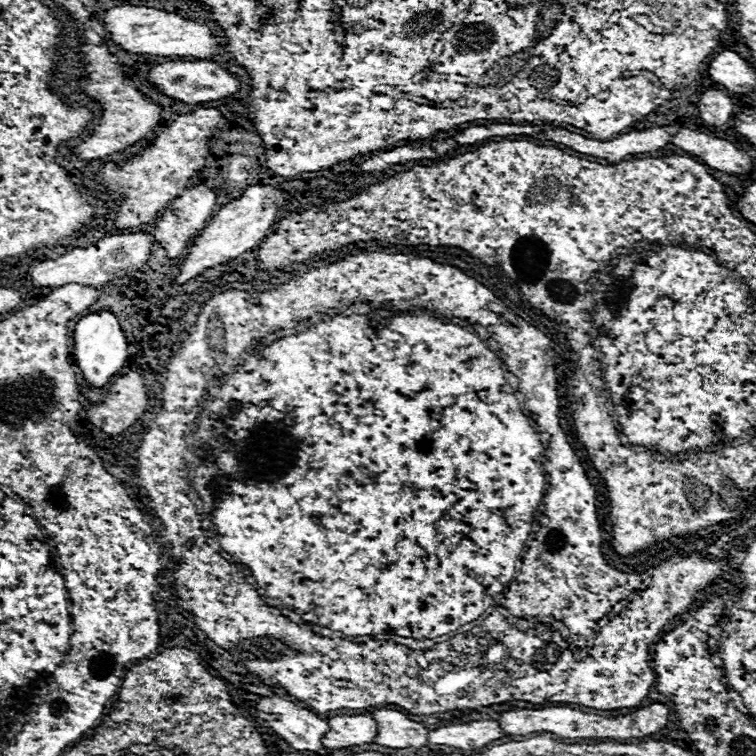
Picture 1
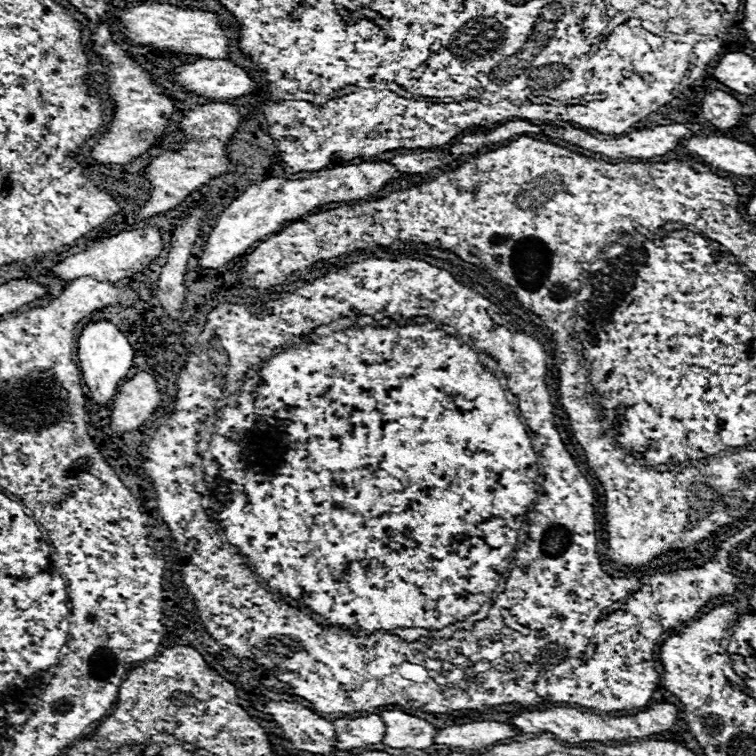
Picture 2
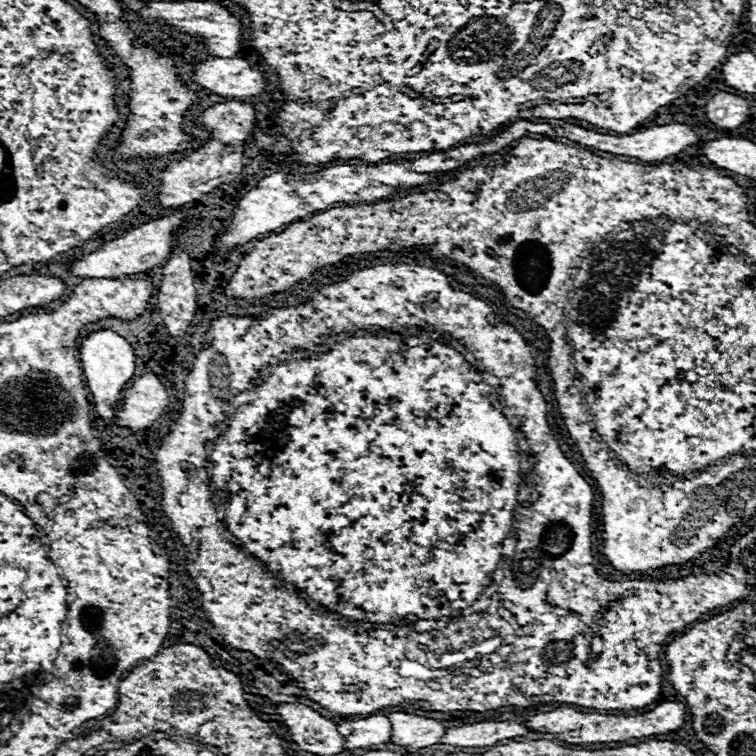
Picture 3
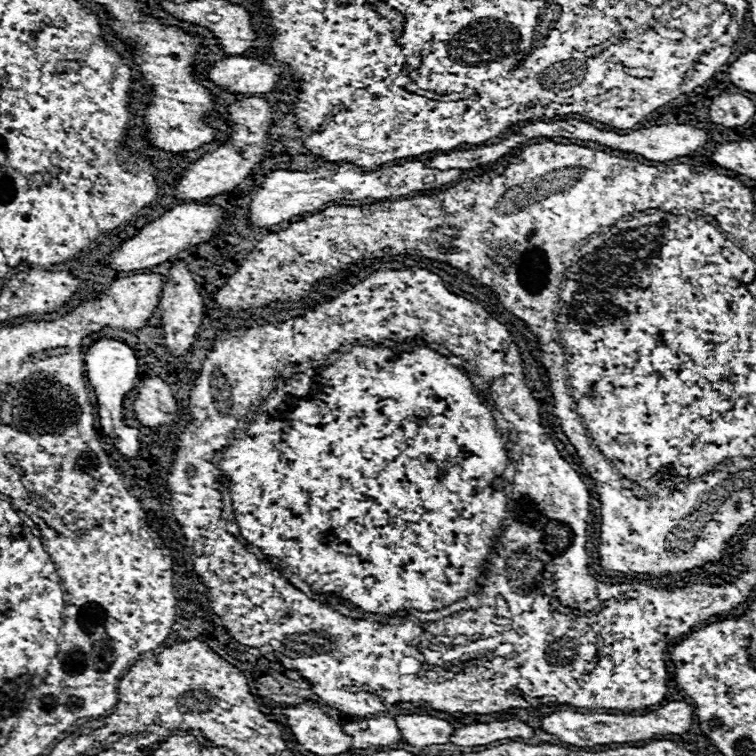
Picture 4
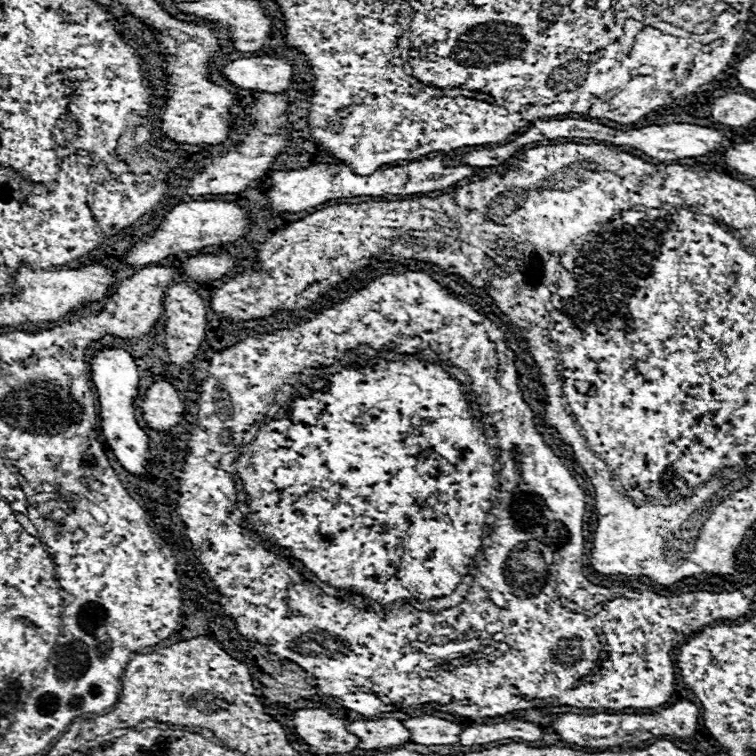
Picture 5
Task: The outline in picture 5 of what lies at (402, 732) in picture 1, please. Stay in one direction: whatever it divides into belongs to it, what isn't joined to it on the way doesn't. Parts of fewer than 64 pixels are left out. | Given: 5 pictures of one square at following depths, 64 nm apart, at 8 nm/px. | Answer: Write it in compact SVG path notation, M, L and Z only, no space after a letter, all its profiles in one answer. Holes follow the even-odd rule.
M418 716L418 718L404 720L402 724L410 730L414 744L452 746L452 744L460 742L462 726L458 726L450 720L442 720L436 716Z

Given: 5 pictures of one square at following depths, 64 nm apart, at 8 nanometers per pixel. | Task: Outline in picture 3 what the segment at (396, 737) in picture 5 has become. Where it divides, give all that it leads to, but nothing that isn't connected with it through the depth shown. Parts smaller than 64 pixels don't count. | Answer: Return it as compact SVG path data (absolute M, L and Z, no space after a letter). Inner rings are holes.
M372 714L362 720L342 720L338 732L346 736L346 750L368 748L372 744L390 744L392 724L386 716Z

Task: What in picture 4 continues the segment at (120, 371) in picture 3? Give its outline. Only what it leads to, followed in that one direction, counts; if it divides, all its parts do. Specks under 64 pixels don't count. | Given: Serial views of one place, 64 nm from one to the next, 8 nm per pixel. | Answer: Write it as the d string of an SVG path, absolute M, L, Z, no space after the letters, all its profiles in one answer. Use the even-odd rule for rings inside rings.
M102 338L102 340L96 340L88 348L84 362L86 362L86 372L88 372L88 382L92 384L96 398L98 398L98 416L100 416L104 434L114 440L114 448L128 462L136 460L140 452L140 430L128 426L124 418L124 400L134 390L136 380L138 380L138 364L136 364L136 356L132 348L126 346L124 342Z

